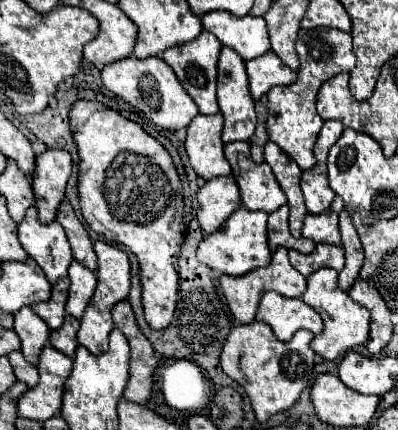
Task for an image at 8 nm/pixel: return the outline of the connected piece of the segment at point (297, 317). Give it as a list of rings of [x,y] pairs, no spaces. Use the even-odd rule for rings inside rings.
[[[267,291],[261,297],[255,319],[267,323],[279,341],[289,341],[299,329],[309,329],[315,335],[323,331],[321,315],[313,307],[303,299],[289,299],[275,291]]]

